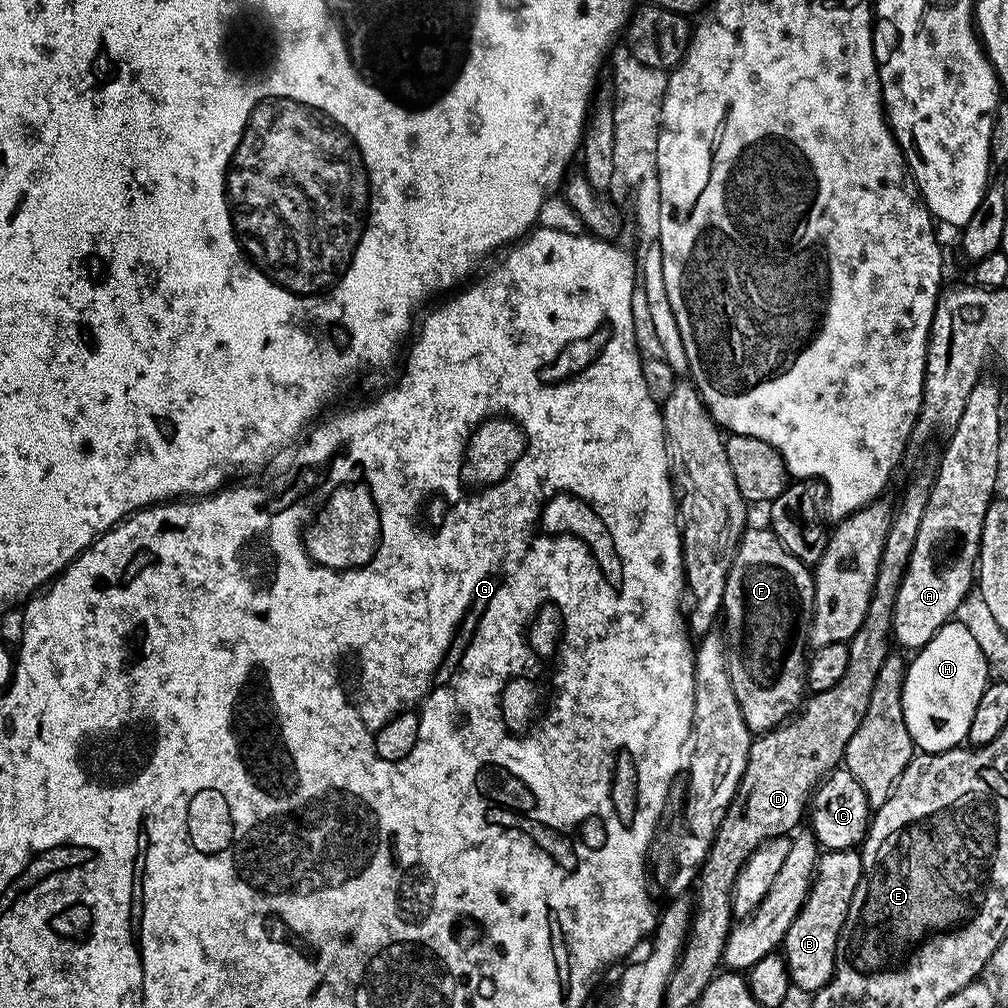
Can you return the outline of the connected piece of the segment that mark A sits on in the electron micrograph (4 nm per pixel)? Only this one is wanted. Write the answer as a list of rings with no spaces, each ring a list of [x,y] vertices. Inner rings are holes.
[[[982,378],[974,386],[974,390],[970,390],[970,398],[966,398],[966,410],[962,410],[962,418],[958,418],[958,426],[952,429],[947,437],[948,445],[944,448],[944,457],[940,460],[940,468],[935,469],[936,481],[932,484],[930,490],[930,498],[926,502],[926,514],[922,514],[922,526],[918,526],[918,542],[914,542],[914,554],[910,554],[910,562],[906,566],[906,574],[902,578],[902,586],[898,586],[898,598],[894,602],[894,622],[892,623],[892,635],[897,645],[901,644],[904,648],[912,648],[911,650],[919,650],[926,646],[926,642],[930,642],[930,638],[934,638],[934,634],[942,625],[948,623],[957,615],[956,611],[960,608],[960,603],[968,596],[968,591],[973,591],[974,577],[978,572],[978,557],[980,554],[980,539],[982,538],[982,526],[986,518],[986,510],[991,506],[995,492],[995,478],[998,469],[998,444],[1001,436],[1002,424],[1000,424],[1000,388],[994,381],[989,378]]]

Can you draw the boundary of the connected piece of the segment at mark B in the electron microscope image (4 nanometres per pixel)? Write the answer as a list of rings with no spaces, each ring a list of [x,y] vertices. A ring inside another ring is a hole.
[[[846,848],[828,850],[817,859],[816,875],[808,889],[808,897],[800,913],[786,930],[782,955],[788,964],[788,979],[807,994],[815,994],[832,980],[836,969],[836,947],[846,914],[850,910],[850,898],[858,890],[862,878],[860,852]]]

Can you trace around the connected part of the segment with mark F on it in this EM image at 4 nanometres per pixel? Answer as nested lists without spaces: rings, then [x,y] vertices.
[[[752,526],[745,531],[726,578],[722,624],[724,620],[730,686],[734,686],[734,698],[738,698],[746,726],[754,734],[773,732],[784,721],[791,720],[806,699],[810,655],[808,630],[812,626],[815,581],[813,569],[794,558],[771,527]]]

